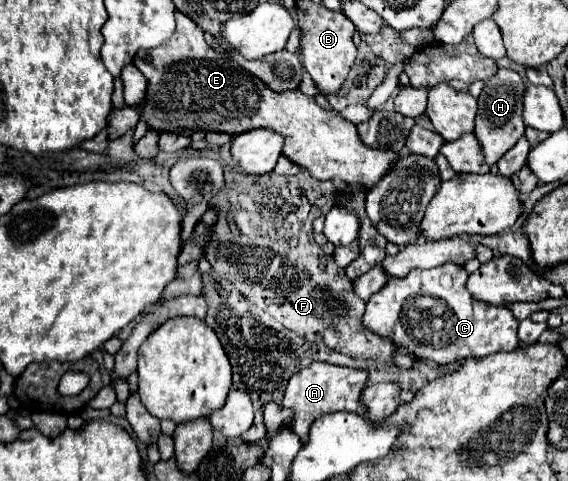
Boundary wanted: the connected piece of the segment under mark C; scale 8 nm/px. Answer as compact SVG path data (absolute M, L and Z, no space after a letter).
M452 262L428 270L414 268L406 278L390 278L386 286L366 302L362 324L374 334L392 340L396 346L408 348L412 356L440 366L518 348L518 320L512 310L474 300L464 288L466 278L468 272L464 266Z

